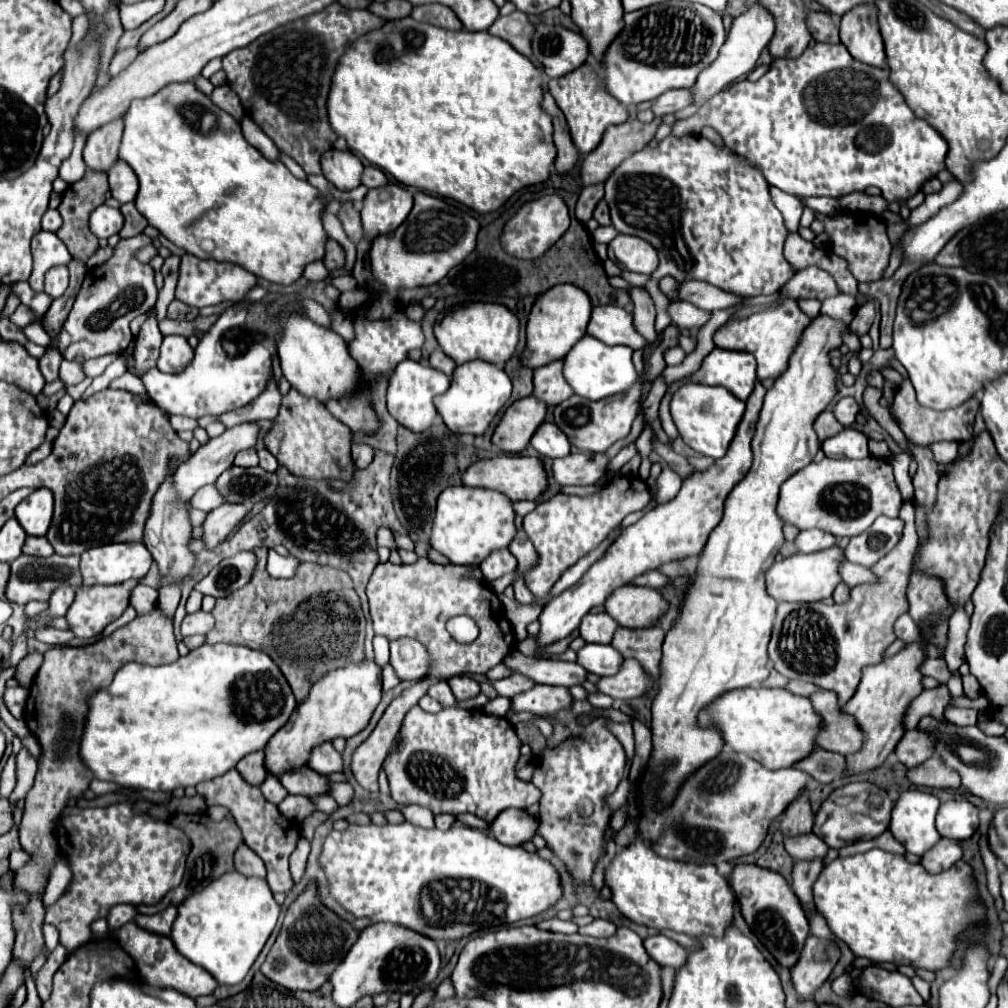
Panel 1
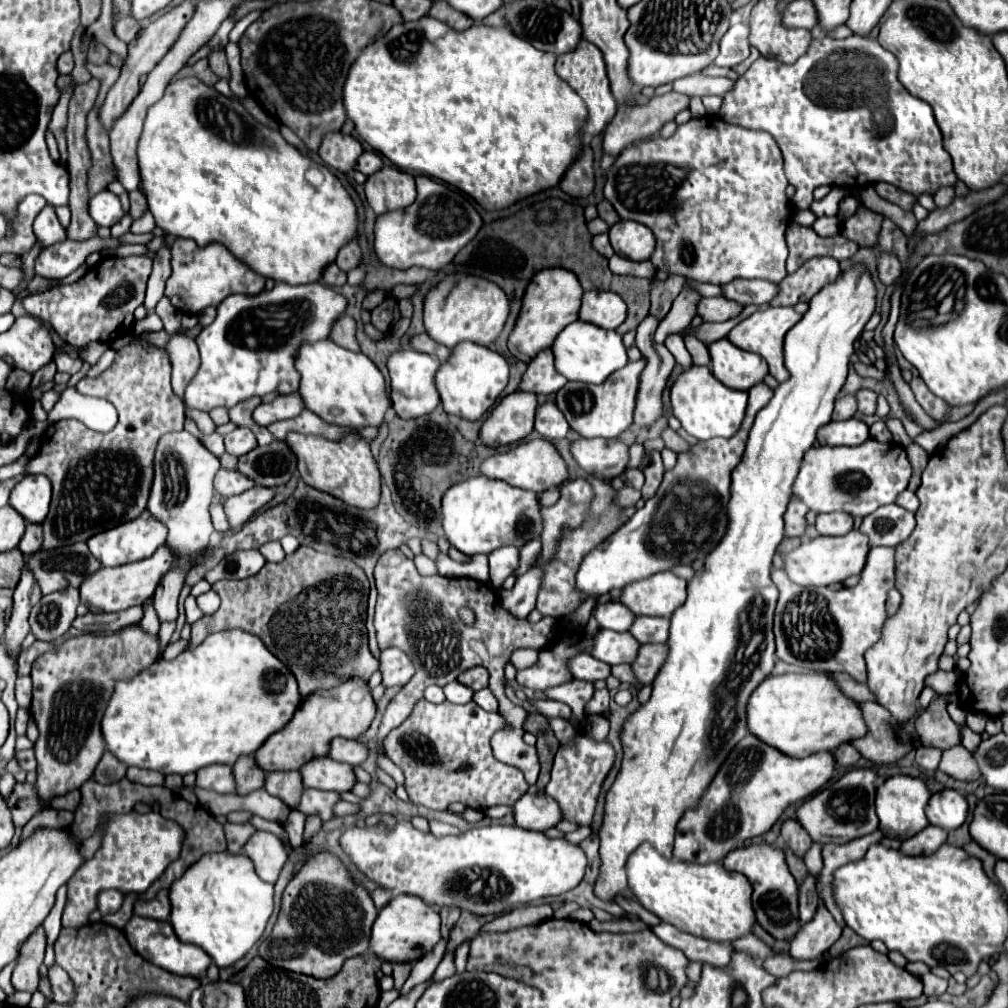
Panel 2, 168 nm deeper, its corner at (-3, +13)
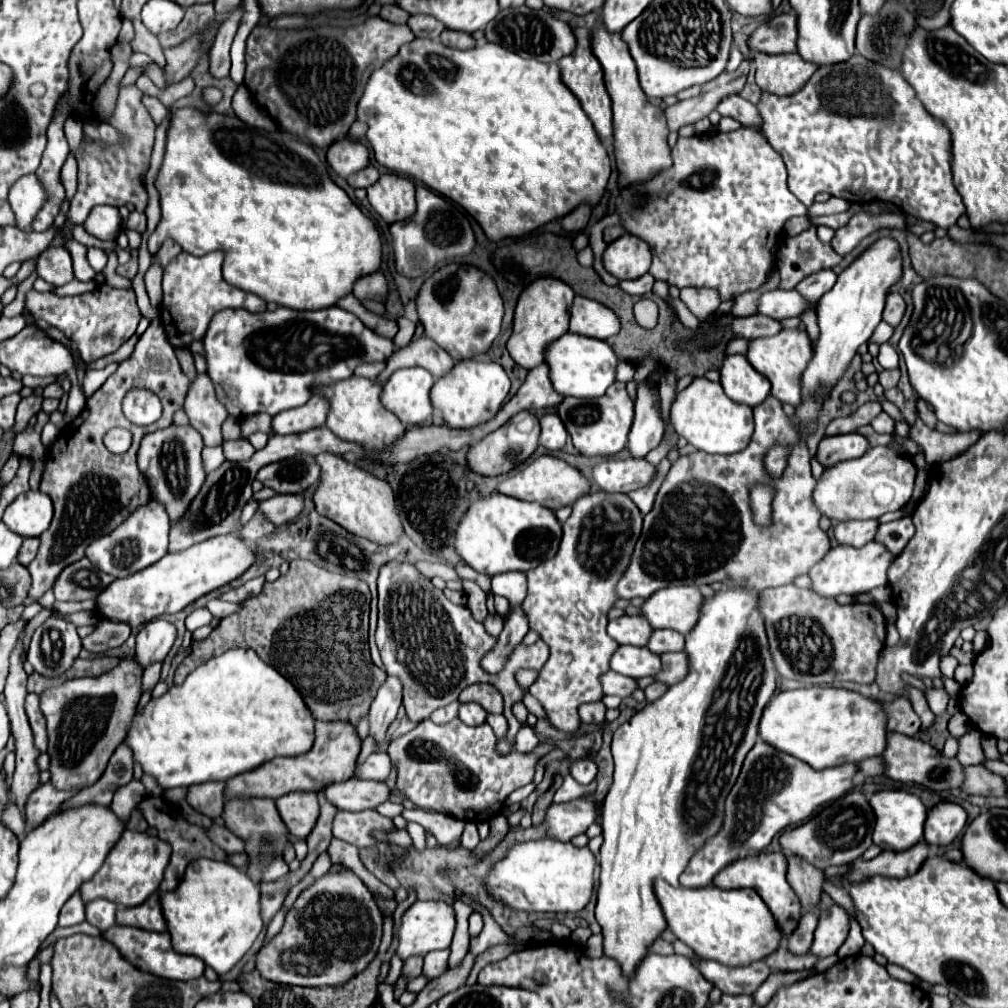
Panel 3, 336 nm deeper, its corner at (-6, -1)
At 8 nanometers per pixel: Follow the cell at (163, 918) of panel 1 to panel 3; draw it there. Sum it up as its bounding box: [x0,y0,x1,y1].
[117,893,167,931]

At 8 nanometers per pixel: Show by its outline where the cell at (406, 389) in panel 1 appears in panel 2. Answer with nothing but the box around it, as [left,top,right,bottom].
[388,349,440,419]

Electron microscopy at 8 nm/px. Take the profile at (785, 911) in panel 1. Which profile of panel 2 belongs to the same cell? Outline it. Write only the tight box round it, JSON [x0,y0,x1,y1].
[722,845,800,939]

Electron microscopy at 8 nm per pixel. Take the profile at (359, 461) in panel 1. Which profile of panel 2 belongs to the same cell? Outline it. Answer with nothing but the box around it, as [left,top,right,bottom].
[296,339,392,427]

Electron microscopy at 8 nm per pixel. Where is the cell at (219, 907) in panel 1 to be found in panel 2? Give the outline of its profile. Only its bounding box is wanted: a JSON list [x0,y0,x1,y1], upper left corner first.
[170,853,274,967]

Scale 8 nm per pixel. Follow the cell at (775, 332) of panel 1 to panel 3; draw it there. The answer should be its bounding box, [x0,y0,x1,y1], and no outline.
[747,329,811,407]

